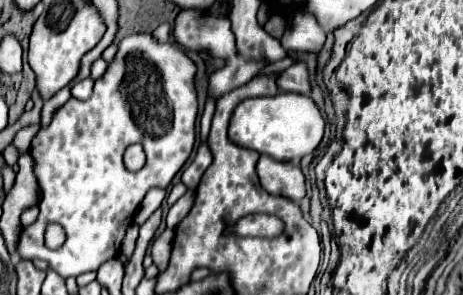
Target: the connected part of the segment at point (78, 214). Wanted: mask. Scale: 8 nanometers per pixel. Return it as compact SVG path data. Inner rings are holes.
M146 33L126 37L118 45L120 51L110 63L106 75L94 83L92 97L88 101L70 99L62 109L56 111L52 123L36 133L30 147L40 185L40 215L32 225L20 231L16 251L20 259L48 261L50 269L54 269L62 277L78 277L80 273L96 271L104 261L120 253L124 233L132 223L146 191L152 187L166 189L174 175L188 161L196 141L196 65L190 61L190 57L180 47L174 47L170 43L160 45L152 39L152 35ZM132 143L140 143L146 153L146 165L136 173L130 173L122 161L126 147ZM48 223L58 223L66 231L66 243L58 251L52 251L44 245L44 231Z

